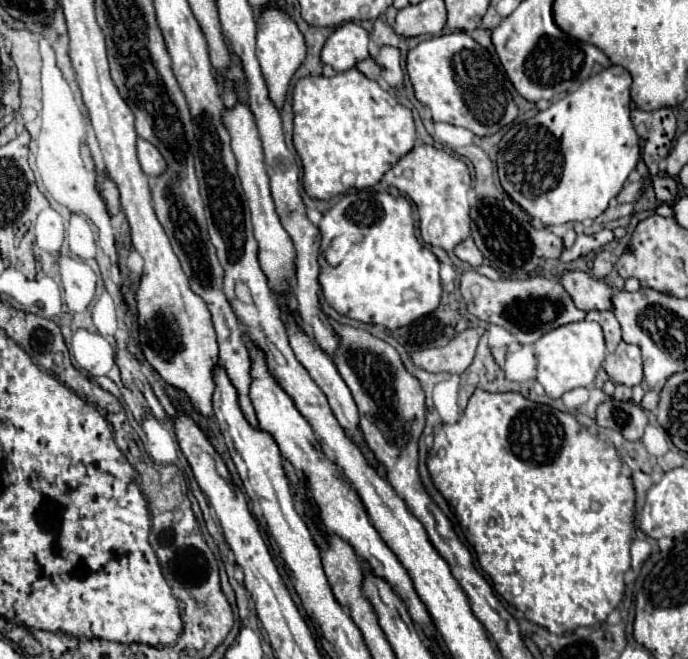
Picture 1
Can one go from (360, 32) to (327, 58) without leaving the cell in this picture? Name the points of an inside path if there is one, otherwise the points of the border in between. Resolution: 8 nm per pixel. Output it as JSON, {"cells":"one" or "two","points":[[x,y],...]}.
{"cells":"one","points":[[352,32],[334,41]]}

